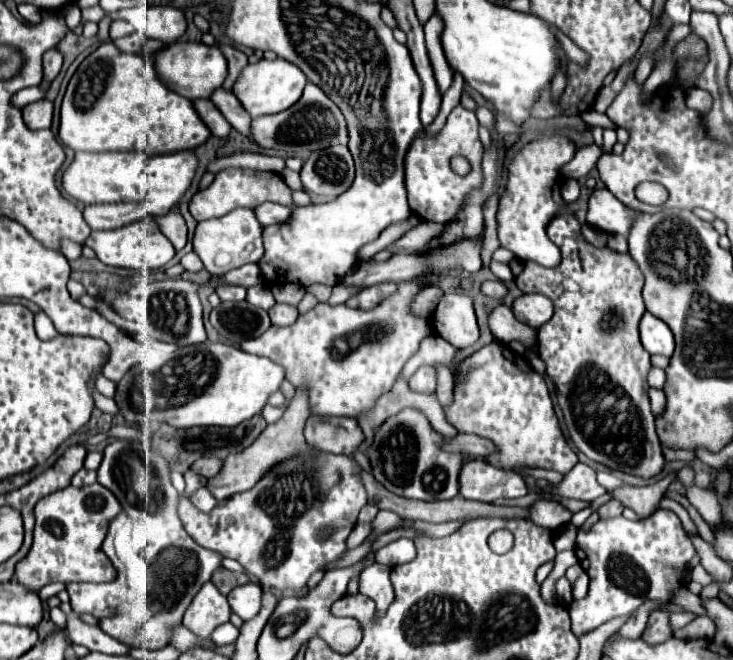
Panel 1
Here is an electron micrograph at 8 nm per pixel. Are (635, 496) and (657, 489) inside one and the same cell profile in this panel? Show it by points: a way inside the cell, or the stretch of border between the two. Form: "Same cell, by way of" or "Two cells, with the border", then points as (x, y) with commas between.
Same cell, by way of (646, 499)

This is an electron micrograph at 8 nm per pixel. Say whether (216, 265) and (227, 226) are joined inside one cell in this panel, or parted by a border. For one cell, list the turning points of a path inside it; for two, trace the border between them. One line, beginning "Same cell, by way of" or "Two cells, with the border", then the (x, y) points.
Same cell, by way of (213, 268), (209, 261)

